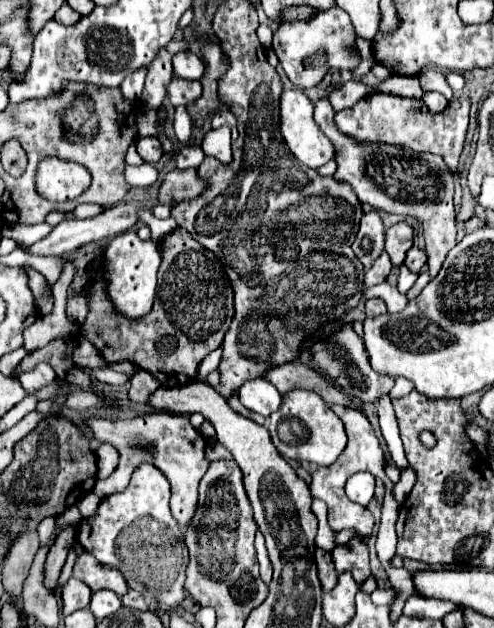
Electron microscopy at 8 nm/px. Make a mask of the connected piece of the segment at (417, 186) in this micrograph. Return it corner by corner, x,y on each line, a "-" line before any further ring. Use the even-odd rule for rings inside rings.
318,99
314,103
314,121
320,127
320,131
332,141
336,151
336,163
338,169
334,173
334,179
346,181
352,185
354,193
358,195
360,203
368,203
378,211
389,214
403,214
414,217
420,227
426,241
426,265
430,277
434,277
446,253
456,245
456,215
452,207
452,173
446,171
446,165
438,155
426,155
418,157
406,147
370,147
364,143
358,147
358,143
350,143
350,139
342,139
334,127
334,109
330,107
328,99

